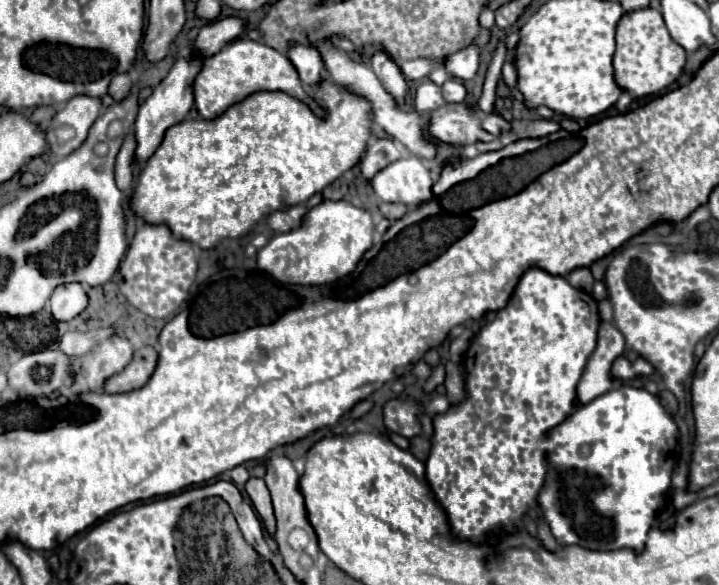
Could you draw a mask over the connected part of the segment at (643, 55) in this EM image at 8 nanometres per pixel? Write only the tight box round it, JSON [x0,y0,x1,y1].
[614,8,686,96]

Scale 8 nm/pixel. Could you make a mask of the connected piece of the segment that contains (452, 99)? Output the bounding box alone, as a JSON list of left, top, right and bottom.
[442,80,468,104]

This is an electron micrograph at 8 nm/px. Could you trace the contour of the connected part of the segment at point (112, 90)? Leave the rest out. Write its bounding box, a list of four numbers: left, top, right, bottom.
[108,72,132,102]

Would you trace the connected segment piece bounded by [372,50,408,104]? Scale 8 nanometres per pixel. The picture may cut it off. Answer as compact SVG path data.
M376 50L372 54L372 70L380 78L382 86L398 98L400 104L404 104L404 94L406 94L406 78L398 66L398 62L386 52L386 50Z

